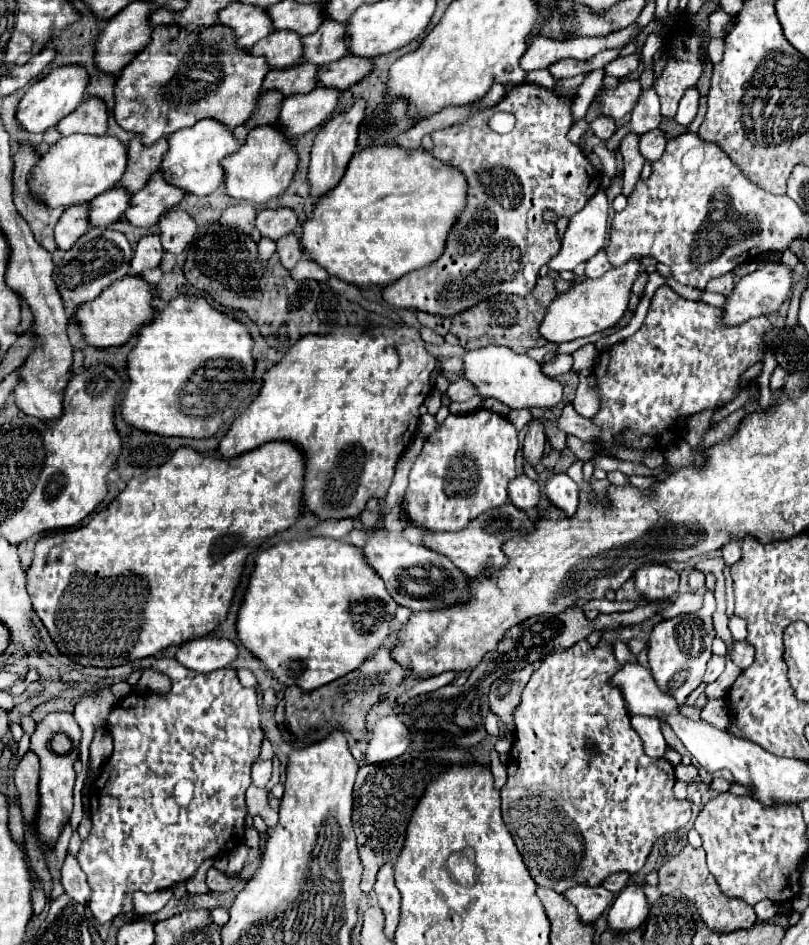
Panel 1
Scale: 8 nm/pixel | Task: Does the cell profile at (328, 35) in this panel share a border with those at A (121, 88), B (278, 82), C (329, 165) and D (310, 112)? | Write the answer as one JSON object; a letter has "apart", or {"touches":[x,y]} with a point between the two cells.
{"A":"apart","B":{"touches":[311,63]},"C":"apart","D":"apart"}

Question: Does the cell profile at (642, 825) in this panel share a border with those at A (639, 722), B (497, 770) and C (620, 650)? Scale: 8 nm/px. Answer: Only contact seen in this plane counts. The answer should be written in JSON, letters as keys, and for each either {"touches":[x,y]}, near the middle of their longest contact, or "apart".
{"A":{"touches":[642,740]},"B":{"touches":[507,775]},"C":{"touches":[614,655]}}

